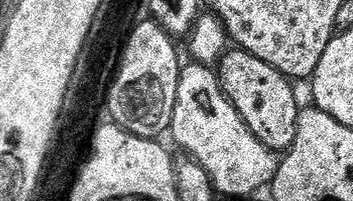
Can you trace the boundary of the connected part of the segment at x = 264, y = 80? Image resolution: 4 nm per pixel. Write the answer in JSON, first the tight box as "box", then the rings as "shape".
{"box":[218,50,301,153],"shape":[[[239,50],[225,51],[218,61],[218,75],[221,88],[254,134],[254,138],[258,138],[258,142],[262,142],[274,153],[287,152],[298,134],[301,109],[301,105],[296,104],[293,81],[274,70],[274,66],[266,66],[262,58],[254,58],[254,54]]]}

